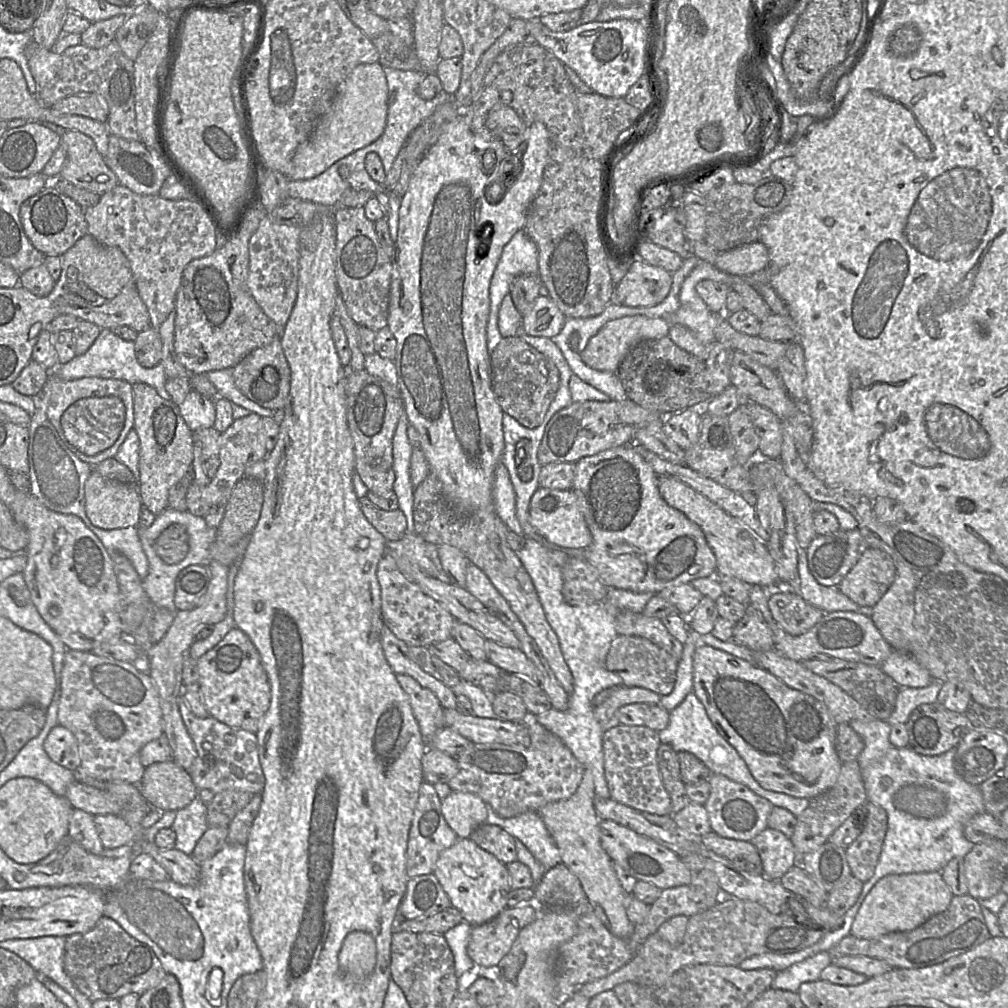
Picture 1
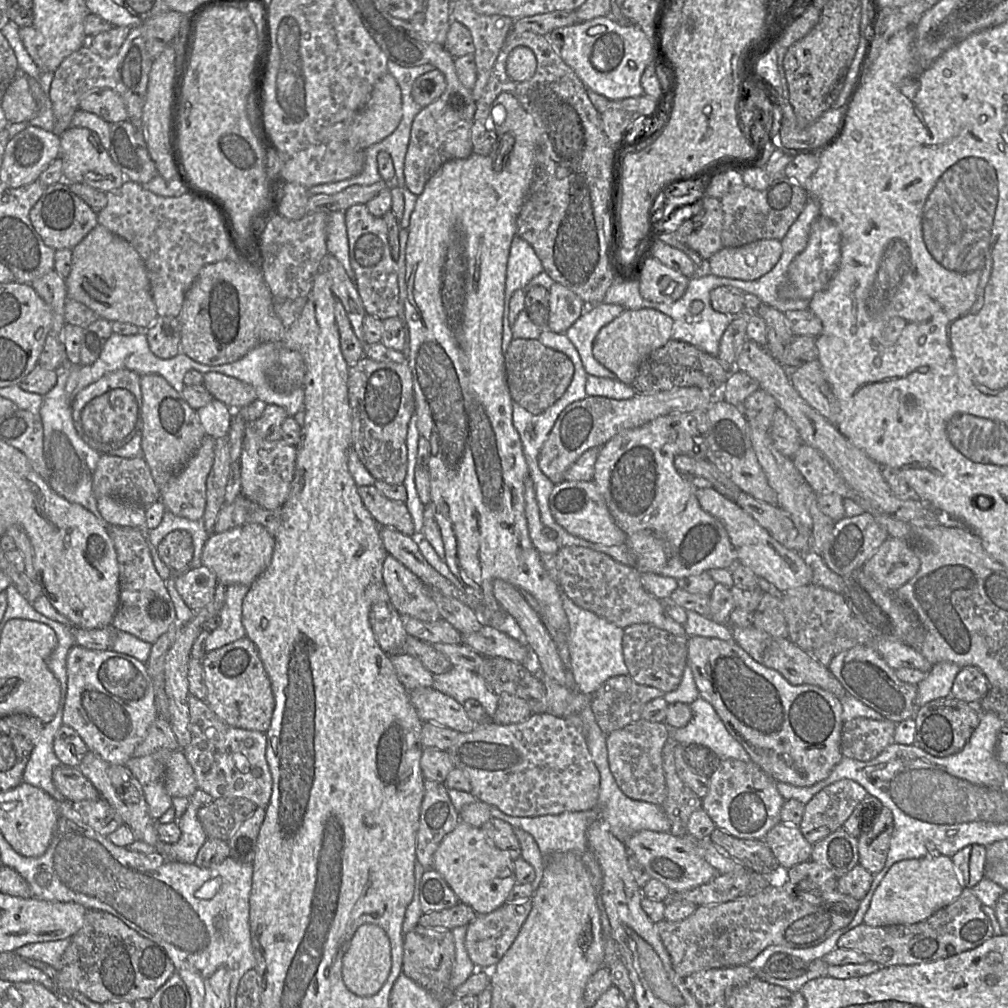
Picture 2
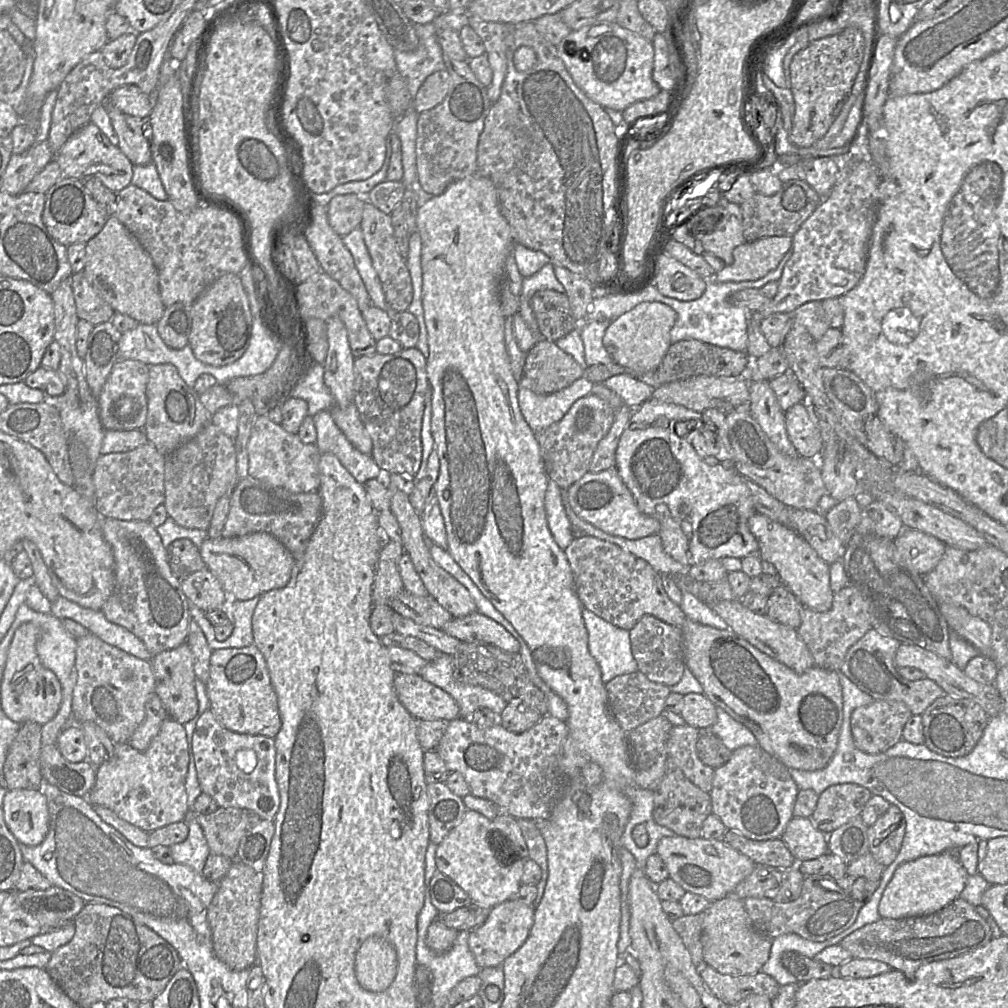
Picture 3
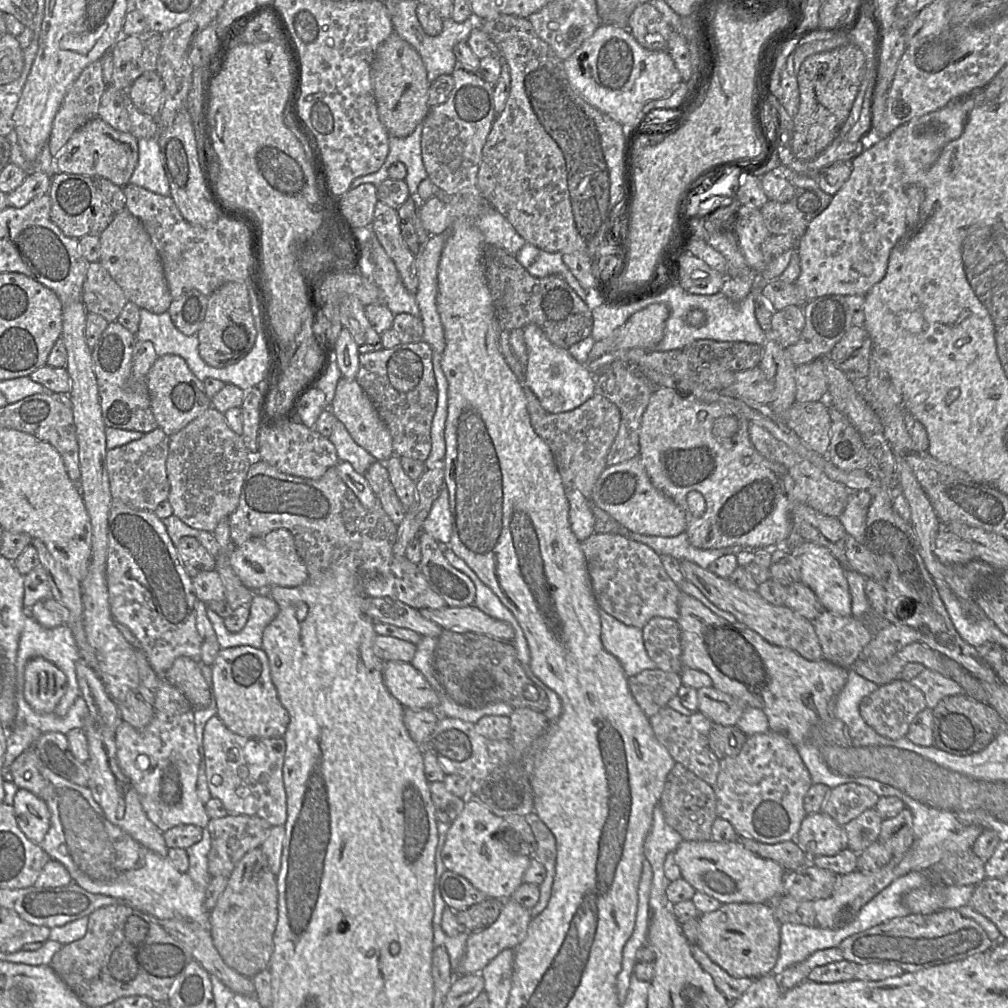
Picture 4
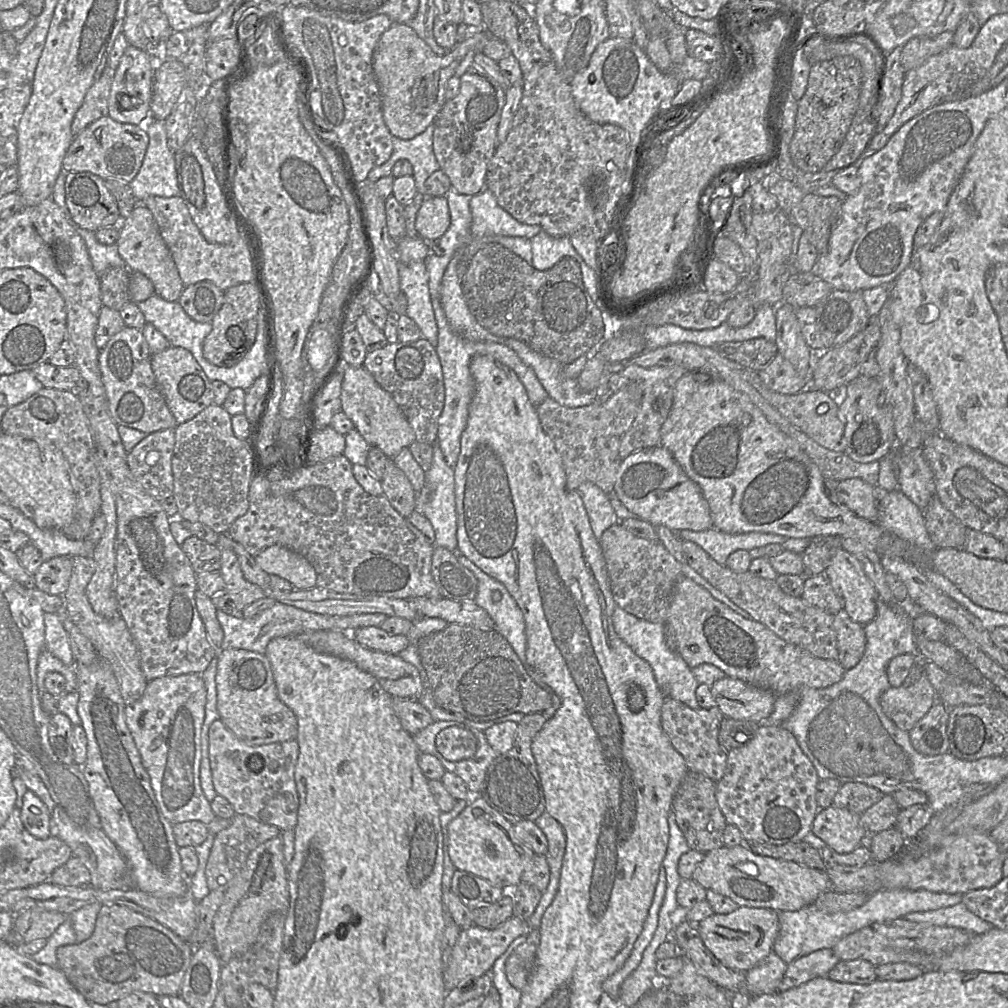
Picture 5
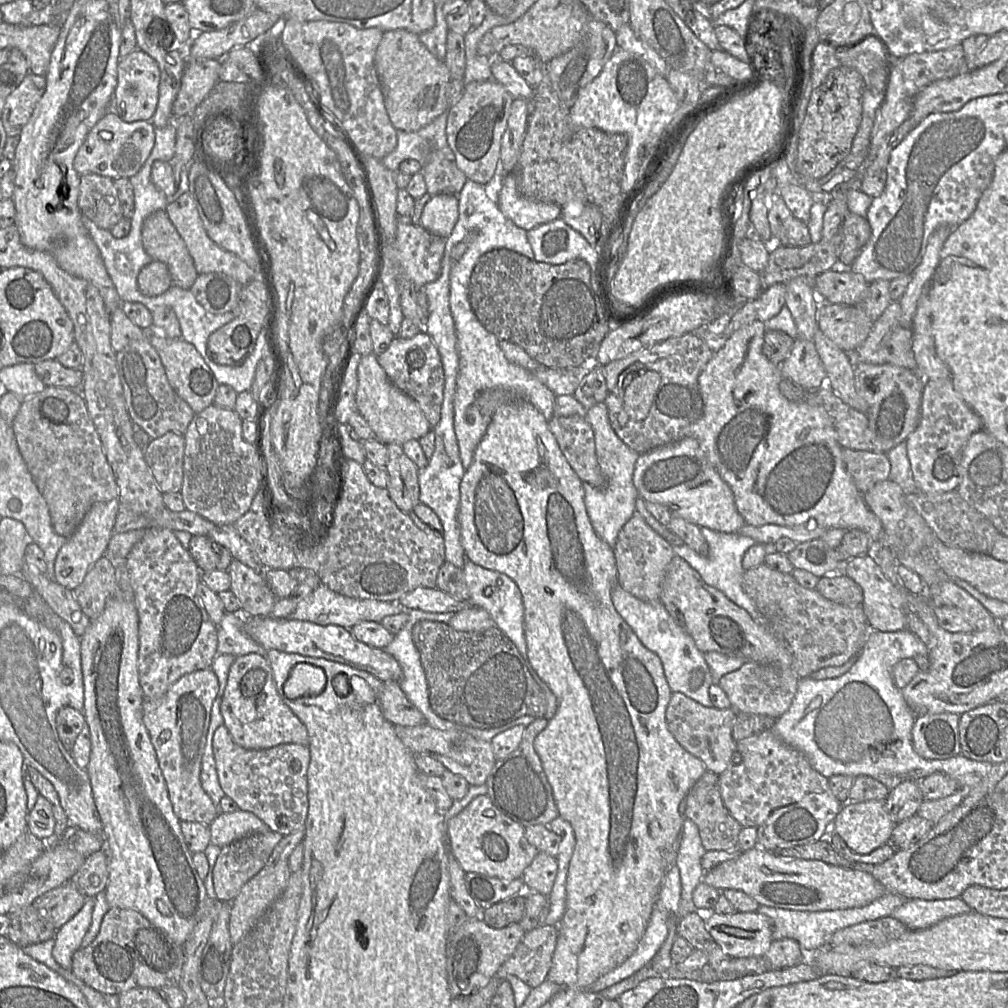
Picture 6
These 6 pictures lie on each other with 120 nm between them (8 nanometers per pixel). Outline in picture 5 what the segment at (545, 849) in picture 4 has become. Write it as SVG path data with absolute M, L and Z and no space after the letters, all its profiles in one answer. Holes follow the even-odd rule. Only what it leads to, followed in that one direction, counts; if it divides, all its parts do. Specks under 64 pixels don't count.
M548 813L541 814L534 823L544 833L547 839L547 853L545 855L550 868L548 887L542 893L541 900L534 913L529 918L530 928L539 928L546 909L551 905L558 891L560 873L566 847L566 838L562 826Z

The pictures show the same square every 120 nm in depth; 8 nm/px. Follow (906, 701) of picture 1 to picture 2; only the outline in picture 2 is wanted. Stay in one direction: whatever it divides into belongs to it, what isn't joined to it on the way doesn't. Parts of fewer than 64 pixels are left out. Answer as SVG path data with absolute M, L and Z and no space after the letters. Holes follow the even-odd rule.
M941 662L932 667L924 680L917 684L914 700L916 711L926 703L950 695L955 677L961 667L953 662Z

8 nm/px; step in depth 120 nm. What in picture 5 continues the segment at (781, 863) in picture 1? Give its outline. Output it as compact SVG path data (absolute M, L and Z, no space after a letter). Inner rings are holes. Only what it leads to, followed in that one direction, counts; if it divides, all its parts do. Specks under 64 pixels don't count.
M835 806L817 812L811 833L838 853L852 852L868 835L860 823L860 815Z

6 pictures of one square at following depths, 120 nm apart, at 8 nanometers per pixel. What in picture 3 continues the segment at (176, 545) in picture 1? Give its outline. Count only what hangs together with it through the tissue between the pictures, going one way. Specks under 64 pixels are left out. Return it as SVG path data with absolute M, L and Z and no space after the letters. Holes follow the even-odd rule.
M176 539L166 549L171 571L180 580L207 568L200 556L199 547L190 539Z

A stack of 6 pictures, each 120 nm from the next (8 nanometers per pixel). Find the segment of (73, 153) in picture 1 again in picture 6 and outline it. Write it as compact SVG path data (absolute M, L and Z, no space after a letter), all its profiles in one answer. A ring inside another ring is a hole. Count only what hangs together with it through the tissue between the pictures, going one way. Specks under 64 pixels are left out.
M108 111L88 132L73 165L79 175L97 174L112 179L131 178L143 167L154 144L155 126L151 121L127 123L114 111Z

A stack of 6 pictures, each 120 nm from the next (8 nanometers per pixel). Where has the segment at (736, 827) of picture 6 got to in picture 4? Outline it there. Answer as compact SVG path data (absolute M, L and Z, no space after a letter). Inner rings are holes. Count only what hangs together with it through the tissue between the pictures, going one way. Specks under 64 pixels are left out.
M675 763L668 773L659 805L666 823L677 831L684 840L711 840L712 824L718 817L714 788L683 765Z

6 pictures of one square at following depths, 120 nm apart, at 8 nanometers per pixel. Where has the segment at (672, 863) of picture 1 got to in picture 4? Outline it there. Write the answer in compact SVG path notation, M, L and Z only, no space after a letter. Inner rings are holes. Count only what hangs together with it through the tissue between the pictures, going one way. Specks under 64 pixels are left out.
M683 840L674 851L675 862L681 870L681 878L695 890L703 892L721 903L767 903L773 897L783 895L785 869L777 862L760 857L744 848L737 841L687 841Z

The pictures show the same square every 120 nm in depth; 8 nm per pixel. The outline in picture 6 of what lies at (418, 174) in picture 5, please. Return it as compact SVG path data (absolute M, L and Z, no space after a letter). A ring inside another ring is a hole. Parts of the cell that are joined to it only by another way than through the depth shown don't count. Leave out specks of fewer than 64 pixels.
M448 110L436 117L428 125L414 132L396 130L397 144L395 149L381 159L382 164L391 171L398 171L405 159L415 159L422 166L432 150L441 150L445 156L454 160L454 154L448 146L446 123Z

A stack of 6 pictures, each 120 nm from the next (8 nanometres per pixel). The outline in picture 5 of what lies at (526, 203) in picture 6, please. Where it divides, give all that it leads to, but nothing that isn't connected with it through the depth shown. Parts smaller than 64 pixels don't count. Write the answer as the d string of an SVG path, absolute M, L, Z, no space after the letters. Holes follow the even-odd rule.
M489 189L471 198L470 210L473 239L500 235L523 237L530 240L542 230L539 225L528 225L517 221L499 206Z

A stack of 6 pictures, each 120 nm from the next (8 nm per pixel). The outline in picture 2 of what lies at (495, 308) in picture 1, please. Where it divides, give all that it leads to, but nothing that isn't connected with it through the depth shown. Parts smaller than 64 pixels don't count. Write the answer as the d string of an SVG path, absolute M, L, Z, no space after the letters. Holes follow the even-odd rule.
M515 235L507 260L503 316L513 292L524 289L542 271L543 266L532 246Z

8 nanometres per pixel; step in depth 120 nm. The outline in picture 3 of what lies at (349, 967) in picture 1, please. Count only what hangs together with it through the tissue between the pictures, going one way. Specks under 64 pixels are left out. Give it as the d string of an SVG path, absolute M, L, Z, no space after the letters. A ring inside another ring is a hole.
M379 936L367 938L356 952L354 971L363 989L375 993L385 991L397 973L393 945Z

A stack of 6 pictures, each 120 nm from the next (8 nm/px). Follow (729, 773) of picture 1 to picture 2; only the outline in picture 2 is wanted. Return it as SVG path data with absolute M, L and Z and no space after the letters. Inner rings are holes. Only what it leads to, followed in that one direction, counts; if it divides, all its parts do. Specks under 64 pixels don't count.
M700 696L689 704L691 720L684 726L670 731L670 739L684 746L699 744L714 751L720 759L749 762L743 746L726 729L713 706Z

